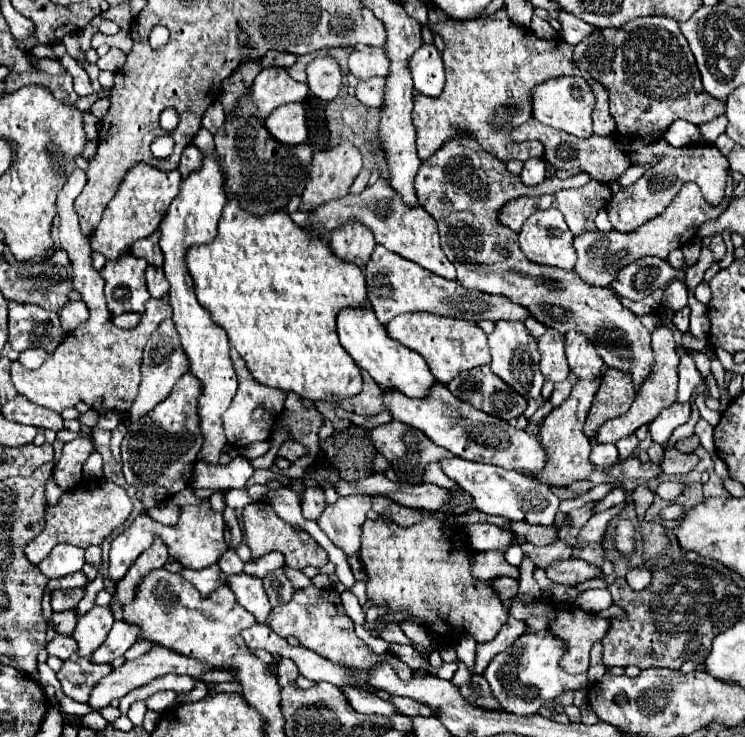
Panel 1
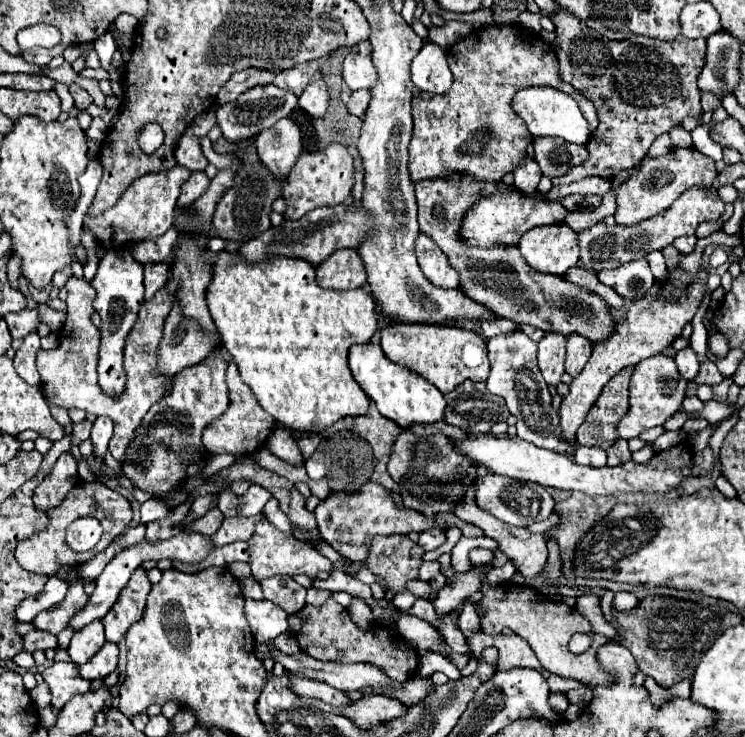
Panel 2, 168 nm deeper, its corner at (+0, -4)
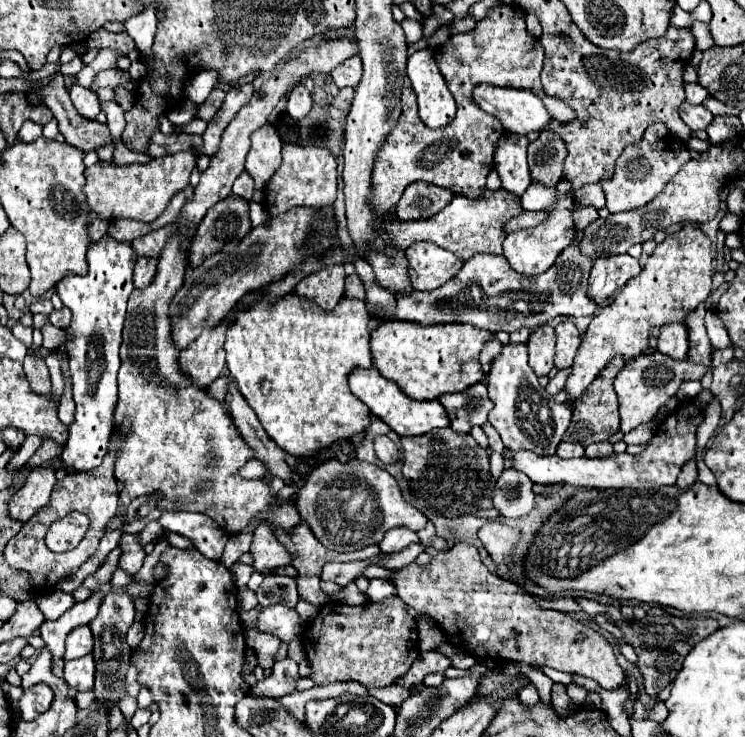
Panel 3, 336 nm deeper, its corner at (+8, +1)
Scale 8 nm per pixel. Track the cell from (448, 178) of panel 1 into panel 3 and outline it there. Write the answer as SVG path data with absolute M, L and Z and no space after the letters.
M417 181L411 183L401 201L397 203L397 217L403 221L413 221L413 219L429 219L435 213L439 213L443 207L447 207L453 199L453 193L449 189Z

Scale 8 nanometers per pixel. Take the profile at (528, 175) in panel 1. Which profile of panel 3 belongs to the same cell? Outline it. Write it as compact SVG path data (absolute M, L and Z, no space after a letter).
M505 133L495 149L495 171L503 181L503 189L507 189L513 195L523 195L525 189L531 185L529 165L527 165L527 145L529 145L527 137L519 137L517 133Z

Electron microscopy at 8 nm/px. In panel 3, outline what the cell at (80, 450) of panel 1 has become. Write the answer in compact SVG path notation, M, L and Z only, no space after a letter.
M37 465L29 473L25 485L9 501L11 517L15 517L15 519L19 519L23 523L29 521L51 499L55 481L57 481L57 477L55 477L55 469L53 467Z

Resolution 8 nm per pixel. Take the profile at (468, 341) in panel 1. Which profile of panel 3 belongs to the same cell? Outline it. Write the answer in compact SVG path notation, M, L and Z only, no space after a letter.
M385 321L371 331L373 365L383 377L395 381L413 399L437 399L443 393L463 391L483 379L479 351L491 331L473 325L421 325L415 321Z

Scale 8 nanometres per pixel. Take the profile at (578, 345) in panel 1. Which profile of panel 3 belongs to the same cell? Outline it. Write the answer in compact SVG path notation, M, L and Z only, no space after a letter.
M559 323L557 331L557 349L555 349L555 367L565 369L573 365L573 357L581 345L581 333L573 323Z

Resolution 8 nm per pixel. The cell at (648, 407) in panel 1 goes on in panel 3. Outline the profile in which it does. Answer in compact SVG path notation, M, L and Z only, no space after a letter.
M647 353L639 355L625 363L625 367L615 377L615 393L619 397L619 415L621 415L621 431L629 433L641 423L653 421L657 411L665 405L669 397L673 397L683 381L701 379L705 373L703 365L693 365L689 361L673 361L663 353Z

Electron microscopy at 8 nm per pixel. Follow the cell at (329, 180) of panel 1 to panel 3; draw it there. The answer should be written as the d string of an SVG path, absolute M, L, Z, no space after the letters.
M283 145L283 163L265 187L263 205L271 217L285 213L297 205L323 207L333 205L337 195L337 161L329 149Z

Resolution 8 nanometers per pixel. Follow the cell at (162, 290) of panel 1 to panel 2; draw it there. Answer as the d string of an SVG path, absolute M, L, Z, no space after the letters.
M147 264L145 266L145 300L151 300L153 294L165 286L169 280L169 266L161 264Z

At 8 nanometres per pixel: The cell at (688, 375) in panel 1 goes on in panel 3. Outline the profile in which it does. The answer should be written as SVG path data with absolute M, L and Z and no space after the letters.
M671 323L665 325L661 329L659 335L659 345L657 351L661 351L663 355L671 357L671 359L687 359L687 351L689 351L689 331L685 323Z

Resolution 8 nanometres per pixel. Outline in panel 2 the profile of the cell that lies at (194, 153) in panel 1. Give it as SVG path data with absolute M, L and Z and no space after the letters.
M193 172L191 178L183 184L183 190L181 190L181 196L179 196L179 202L177 206L179 208L185 208L185 206L191 206L191 202L195 202L209 186L209 178L205 172Z

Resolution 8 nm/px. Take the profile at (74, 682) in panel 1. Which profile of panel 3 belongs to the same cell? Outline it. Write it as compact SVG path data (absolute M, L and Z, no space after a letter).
M37 683L29 691L23 691L23 697L17 705L19 715L23 721L33 721L39 713L47 711L53 701L53 689L47 683Z

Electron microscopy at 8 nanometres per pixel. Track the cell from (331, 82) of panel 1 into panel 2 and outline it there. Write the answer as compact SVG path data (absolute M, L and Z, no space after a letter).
M323 80L311 82L299 96L299 108L313 118L321 118L327 112L327 104L329 104L329 94Z

